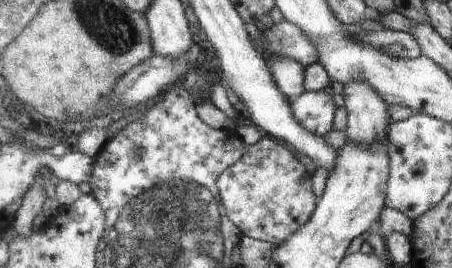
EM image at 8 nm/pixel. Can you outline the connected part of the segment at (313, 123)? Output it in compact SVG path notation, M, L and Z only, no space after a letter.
M304 91L291 103L296 120L317 137L325 137L334 129L336 109L329 91Z

